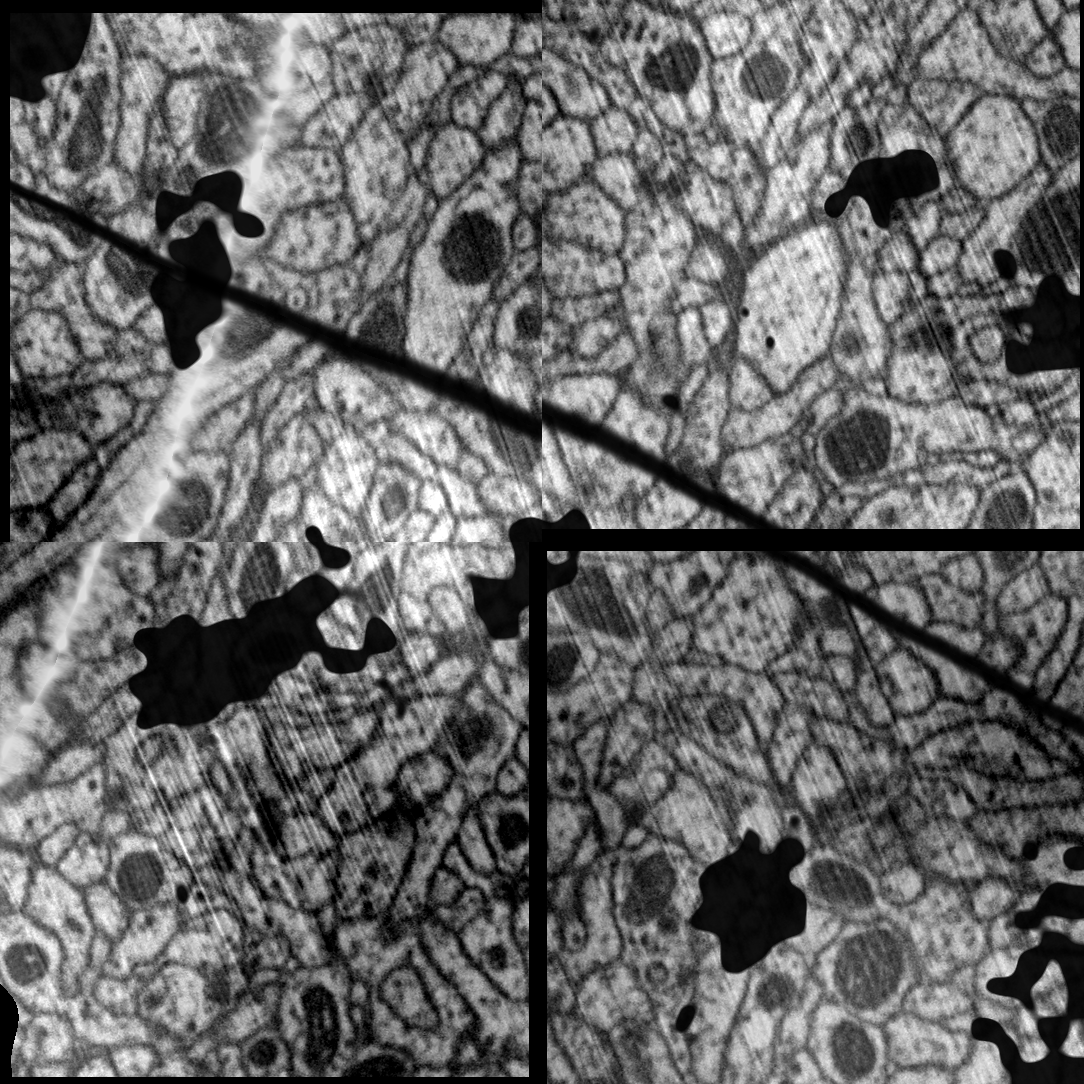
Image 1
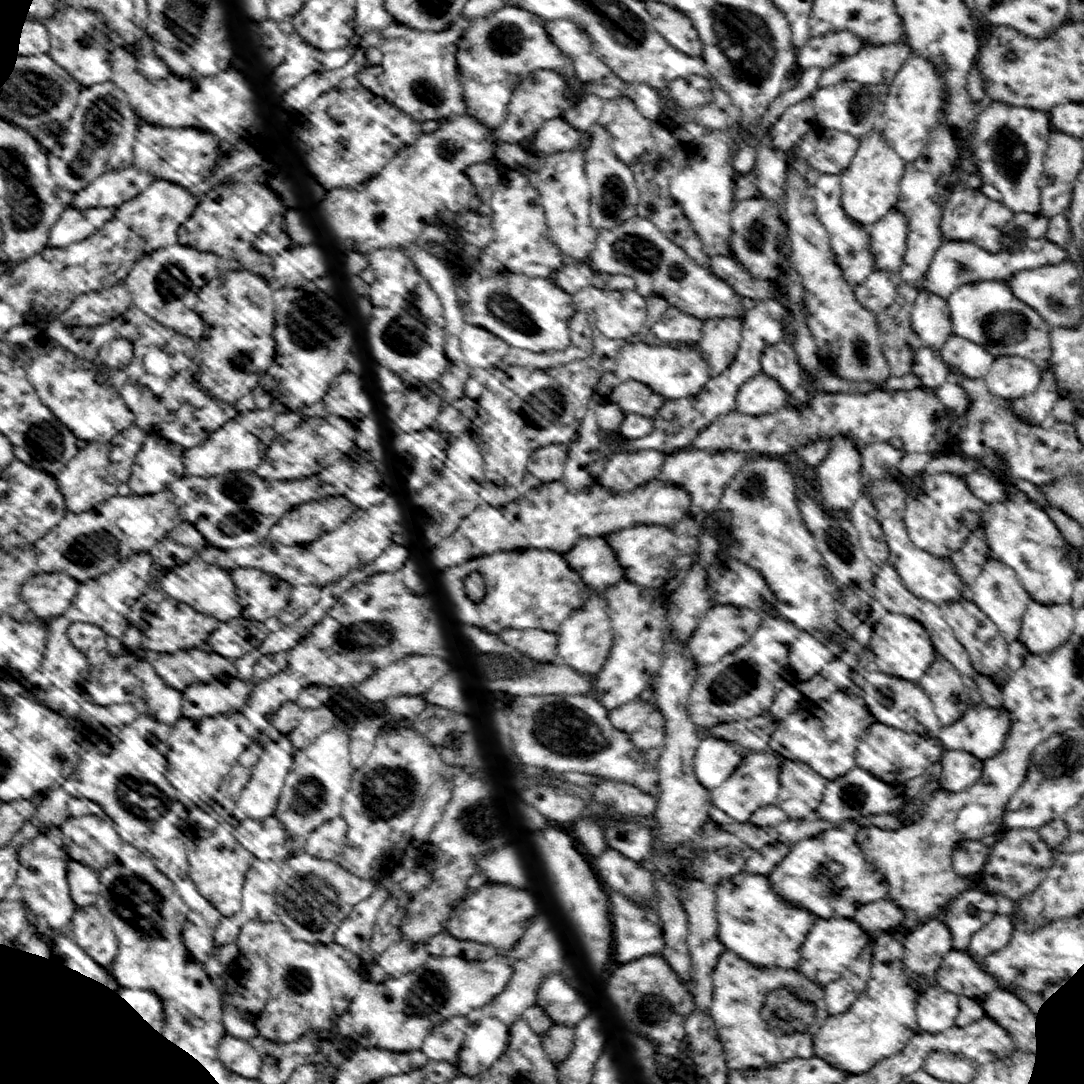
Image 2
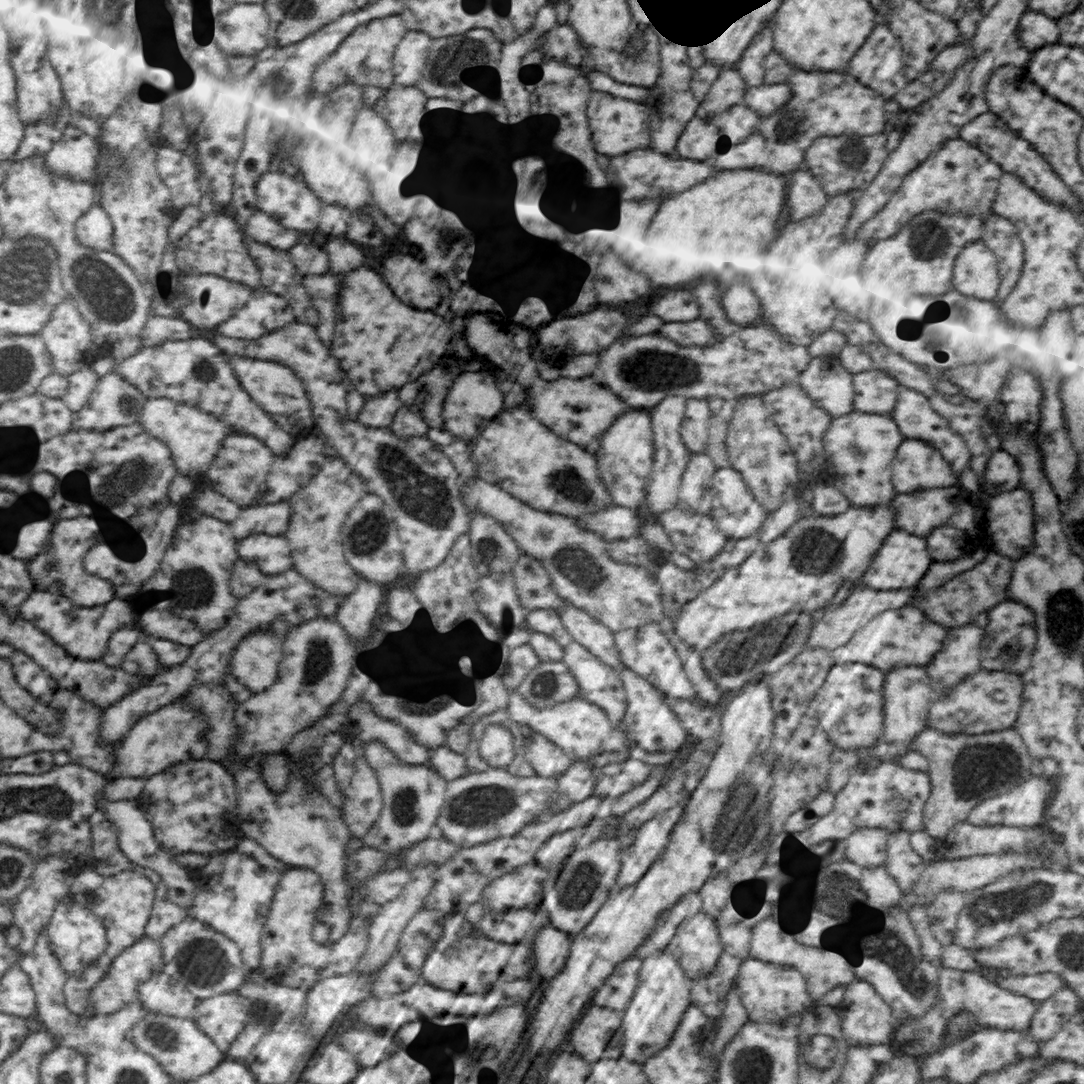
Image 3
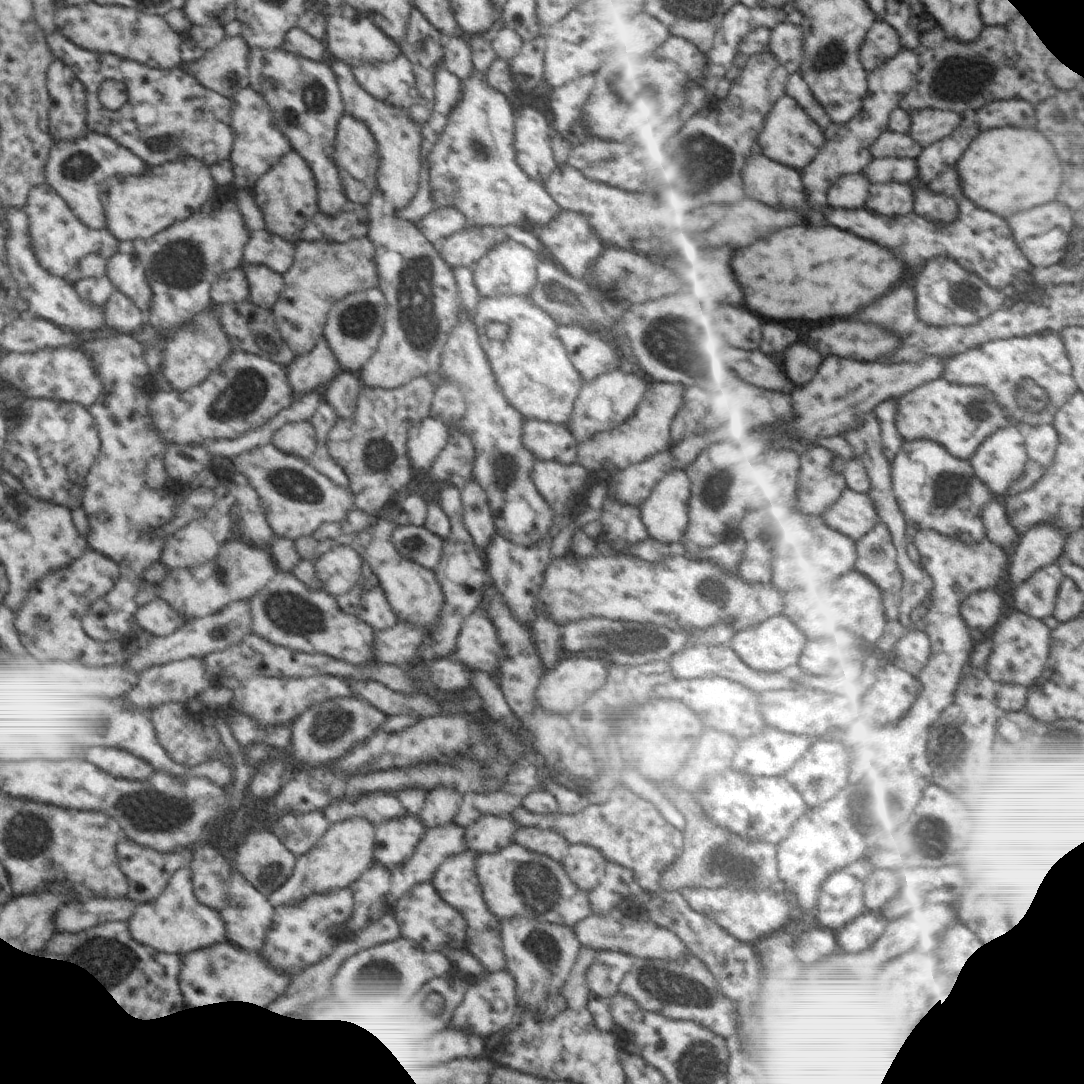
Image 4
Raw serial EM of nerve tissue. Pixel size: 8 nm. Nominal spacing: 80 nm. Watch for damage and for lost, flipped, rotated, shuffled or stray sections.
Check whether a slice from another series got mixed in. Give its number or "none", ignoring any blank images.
none

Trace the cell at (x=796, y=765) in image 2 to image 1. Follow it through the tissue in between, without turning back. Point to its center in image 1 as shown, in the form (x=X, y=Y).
(x=613, y=130)

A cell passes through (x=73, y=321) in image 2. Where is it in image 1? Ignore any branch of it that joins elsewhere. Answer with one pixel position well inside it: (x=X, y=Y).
(x=607, y=997)

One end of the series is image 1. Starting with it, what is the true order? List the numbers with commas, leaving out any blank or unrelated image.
1, 3, 4, 2

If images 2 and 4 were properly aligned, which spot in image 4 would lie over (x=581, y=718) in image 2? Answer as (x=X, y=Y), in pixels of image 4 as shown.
(x=672, y=359)

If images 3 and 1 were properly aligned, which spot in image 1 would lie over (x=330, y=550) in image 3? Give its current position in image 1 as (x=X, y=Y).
(x=552, y=702)

